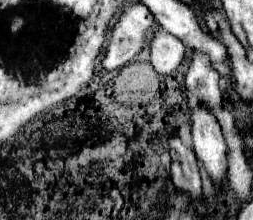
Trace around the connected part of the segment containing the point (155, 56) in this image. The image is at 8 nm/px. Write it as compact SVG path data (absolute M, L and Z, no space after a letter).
M156 30L154 38L150 42L150 62L156 72L160 74L172 74L184 60L186 48L184 44L168 34L166 30Z

